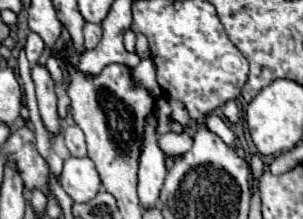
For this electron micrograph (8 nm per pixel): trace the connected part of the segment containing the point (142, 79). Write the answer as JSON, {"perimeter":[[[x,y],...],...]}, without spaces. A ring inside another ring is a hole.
{"perimeter":[[[142,59],[140,65],[136,65],[136,67],[132,69],[132,77],[134,77],[134,81],[136,81],[140,87],[148,89],[156,99],[162,97],[162,89],[160,89],[160,85],[156,83],[156,69],[154,69],[152,59]]]}

